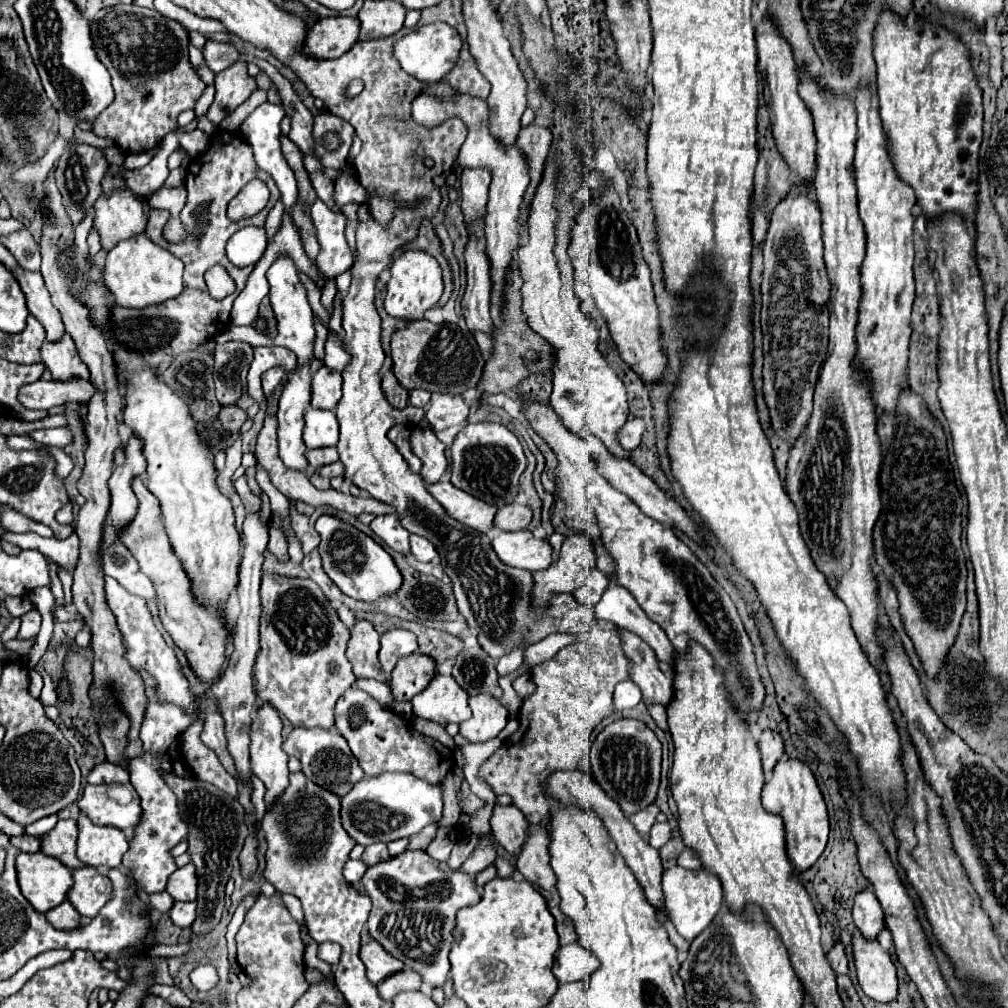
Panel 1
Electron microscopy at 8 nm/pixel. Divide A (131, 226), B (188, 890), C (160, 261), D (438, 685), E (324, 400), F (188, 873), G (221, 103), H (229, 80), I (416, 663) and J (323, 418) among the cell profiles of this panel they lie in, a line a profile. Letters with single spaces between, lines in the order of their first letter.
A
B F
C
D
E
G H
I
J

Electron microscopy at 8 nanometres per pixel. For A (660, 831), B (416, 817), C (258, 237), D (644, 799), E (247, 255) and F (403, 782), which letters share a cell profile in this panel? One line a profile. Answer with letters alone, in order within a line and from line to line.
A
B F
C E
D

